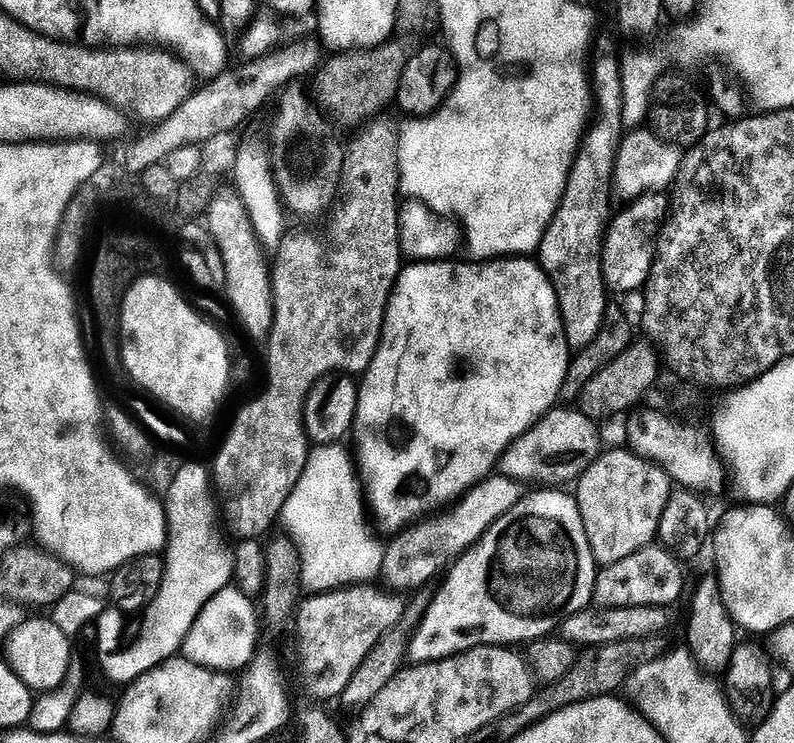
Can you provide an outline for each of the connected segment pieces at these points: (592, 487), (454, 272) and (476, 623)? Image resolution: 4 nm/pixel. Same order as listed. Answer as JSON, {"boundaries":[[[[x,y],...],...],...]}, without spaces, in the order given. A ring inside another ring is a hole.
{"boundaries":[[[[626,448],[601,453],[599,459],[595,460],[590,469],[577,481],[576,487],[578,487],[576,501],[583,515],[592,553],[602,564],[628,558],[638,549],[649,547],[657,539],[661,518],[674,490],[671,478],[664,468]]],[[[497,258],[483,262],[467,262],[468,264],[455,264],[455,259],[434,259],[427,262],[412,262],[407,265],[396,280],[396,287],[392,292],[392,298],[388,303],[390,319],[388,327],[388,343],[384,351],[372,359],[372,364],[367,372],[374,374],[398,374],[398,386],[404,386],[410,390],[412,396],[406,400],[396,400],[396,416],[380,416],[372,428],[376,432],[388,432],[388,444],[396,444],[400,440],[400,432],[396,428],[408,428],[408,412],[414,410],[416,424],[444,424],[444,420],[456,420],[456,436],[444,436],[444,440],[452,440],[452,464],[497,464],[500,456],[516,441],[526,430],[530,430],[540,420],[541,416],[557,407],[560,391],[568,380],[568,363],[571,362],[573,353],[568,345],[565,332],[564,319],[561,316],[560,302],[556,294],[556,288],[540,264],[532,258]]],[[[478,543],[451,565],[452,573],[445,578],[444,585],[437,587],[432,605],[411,633],[412,641],[406,645],[406,656],[416,656],[416,662],[426,660],[429,664],[435,664],[432,656],[440,656],[445,660],[459,654],[456,648],[468,652],[476,647],[524,646],[532,641],[532,626],[524,626],[524,622],[502,612],[488,596],[486,570],[490,558],[492,554]]]]}

